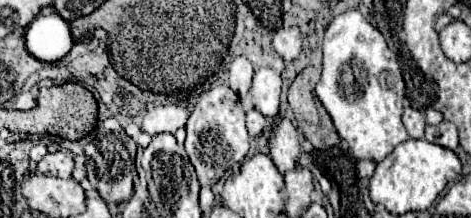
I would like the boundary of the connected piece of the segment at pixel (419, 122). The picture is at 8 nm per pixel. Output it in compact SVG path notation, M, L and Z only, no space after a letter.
M407 105L403 111L403 125L413 139L423 139L423 131L425 131L425 125L427 125L424 113L419 113L417 109Z

